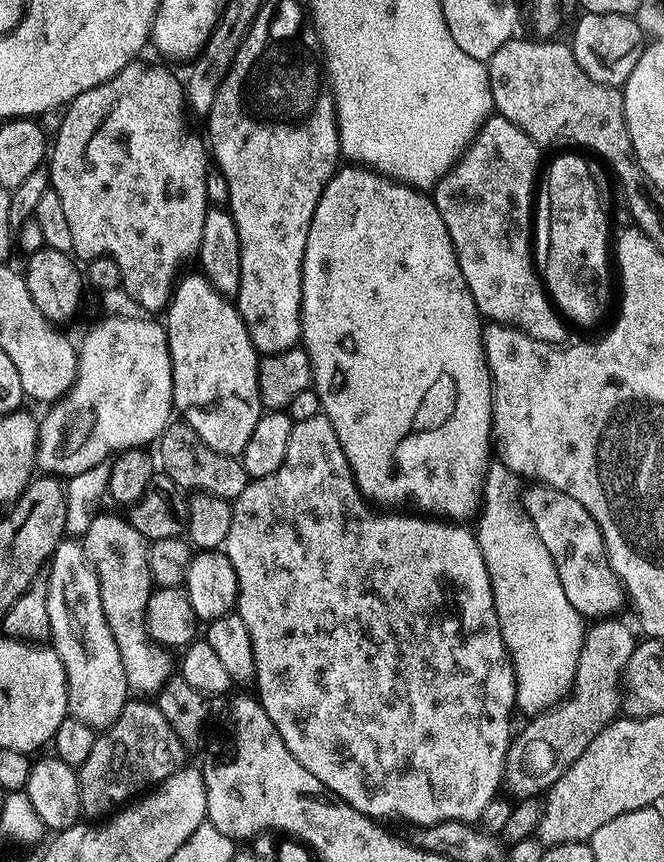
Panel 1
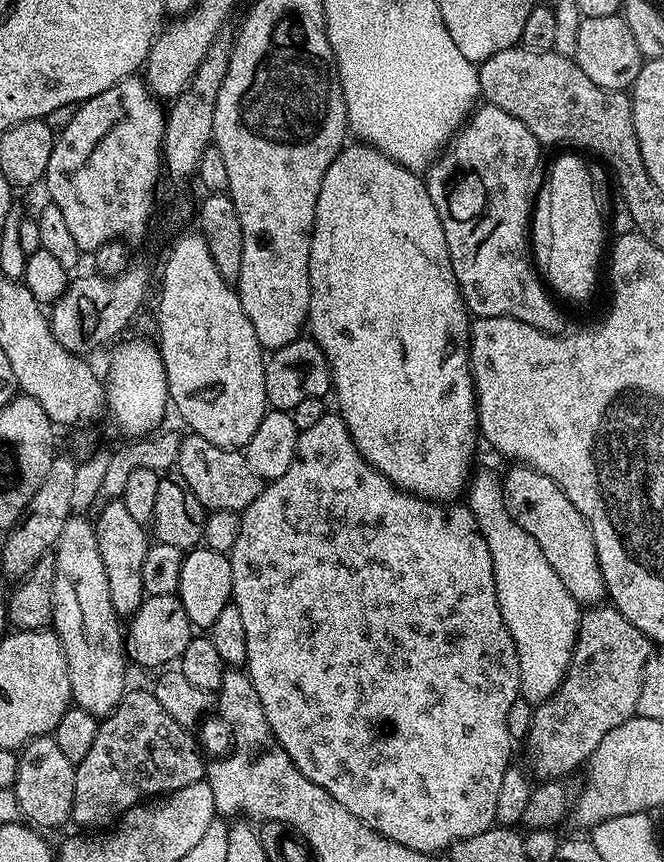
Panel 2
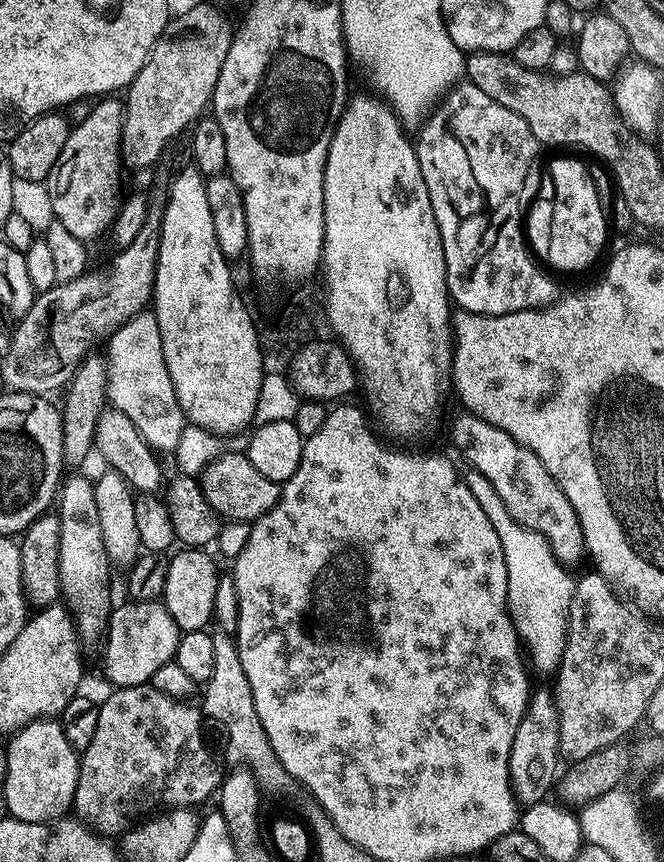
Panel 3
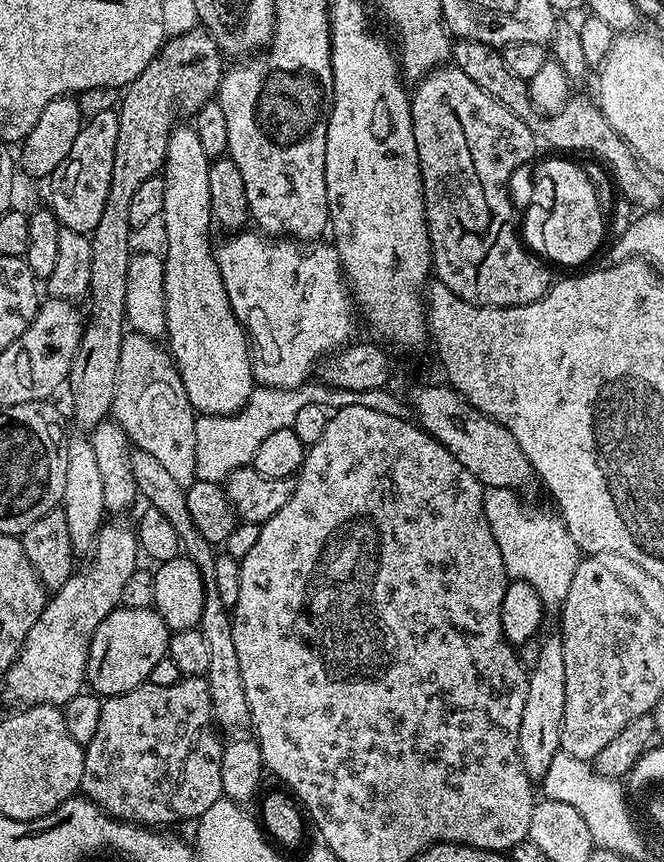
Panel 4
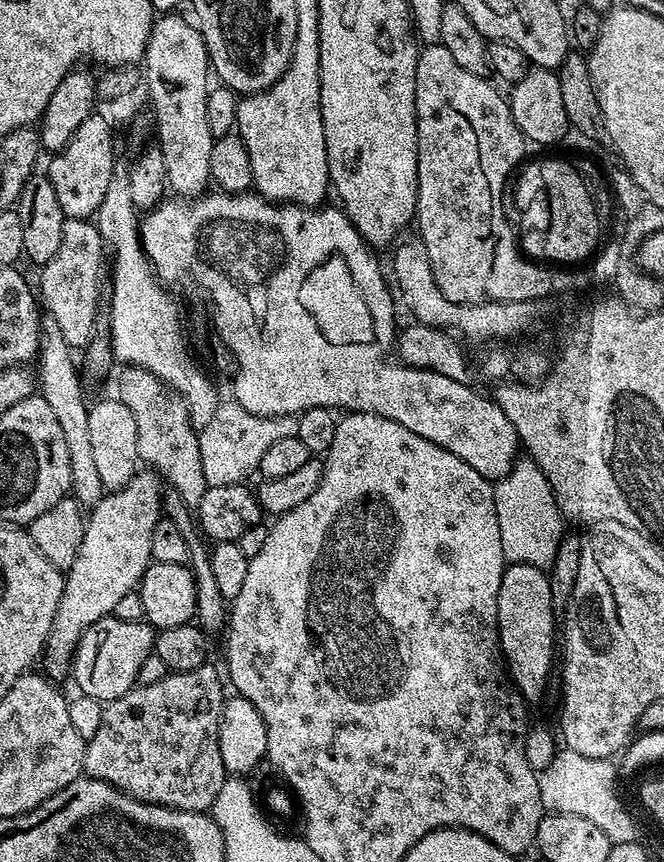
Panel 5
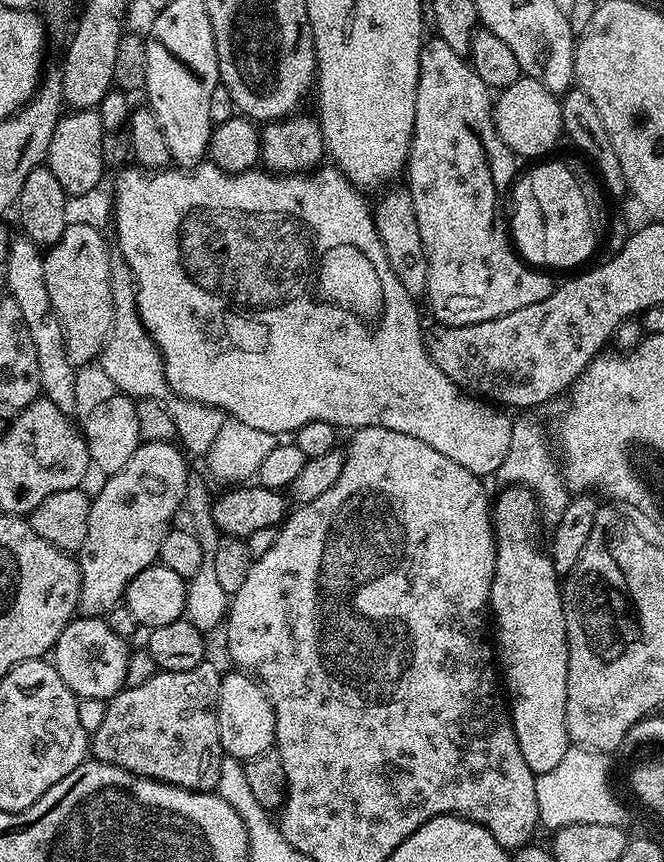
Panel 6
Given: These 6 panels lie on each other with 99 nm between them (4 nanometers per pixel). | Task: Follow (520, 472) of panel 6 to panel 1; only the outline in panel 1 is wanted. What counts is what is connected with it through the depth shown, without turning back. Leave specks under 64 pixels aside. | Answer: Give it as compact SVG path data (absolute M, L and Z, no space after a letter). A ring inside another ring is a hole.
M499 462L489 463L488 476L484 480L482 513L478 518L480 526L475 527L474 533L484 555L486 570L490 574L504 648L512 660L512 669L516 675L516 708L524 711L525 717L531 718L556 707L572 691L580 651L584 645L586 620L578 614L578 610L574 610L574 606L570 606L570 598L566 598L562 582L558 582L554 558L550 558L550 550L546 550L542 538L538 538L538 530L534 530L534 522L522 499L520 484L521 477L516 476L514 470Z

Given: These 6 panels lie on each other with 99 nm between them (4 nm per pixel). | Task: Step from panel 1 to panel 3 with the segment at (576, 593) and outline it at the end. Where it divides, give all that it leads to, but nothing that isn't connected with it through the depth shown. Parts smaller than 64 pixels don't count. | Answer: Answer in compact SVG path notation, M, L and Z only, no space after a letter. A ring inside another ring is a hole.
M463 414L452 424L452 436L456 440L468 440L464 448L464 456L475 471L486 474L490 478L490 486L498 490L498 498L506 505L506 510L514 522L542 534L559 564L573 566L580 559L585 559L584 535L582 522L574 514L574 506L562 490L562 486L542 466L538 454L534 454L526 446L522 446L510 434L490 422L479 420L471 414Z

